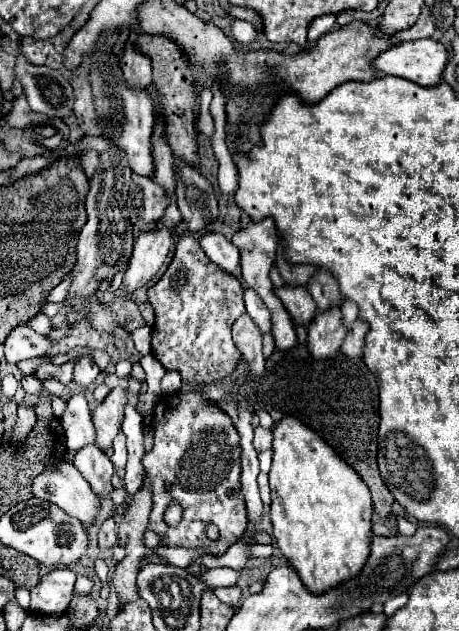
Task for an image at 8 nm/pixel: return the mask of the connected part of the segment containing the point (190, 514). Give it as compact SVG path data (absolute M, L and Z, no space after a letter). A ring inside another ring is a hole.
M179 391L165 395L157 401L157 407L153 411L153 451L143 457L143 467L147 475L147 483L153 495L153 511L149 517L149 529L157 531L161 537L165 537L169 547L201 547L207 549L211 555L223 555L237 539L243 537L247 529L247 515L245 515L245 501L241 499L241 485L239 485L239 433L235 431L235 425L231 417L219 409L217 403L211 403L203 397L203 391ZM163 483L171 483L171 491L167 493ZM171 501L177 501L183 509L183 519L177 527L169 527L165 523L165 511L171 505ZM211 521L219 527L219 539L211 541L205 535L205 523Z

